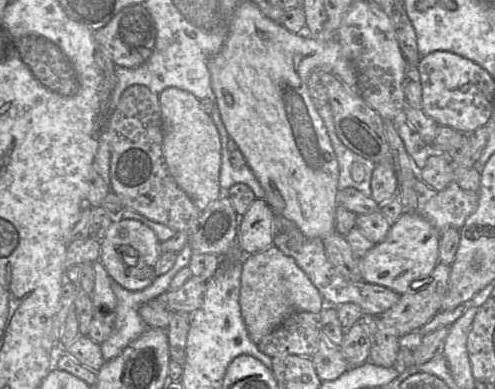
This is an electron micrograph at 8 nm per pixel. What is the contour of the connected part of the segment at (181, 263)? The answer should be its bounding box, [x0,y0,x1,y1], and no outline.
[101,243,193,362]

